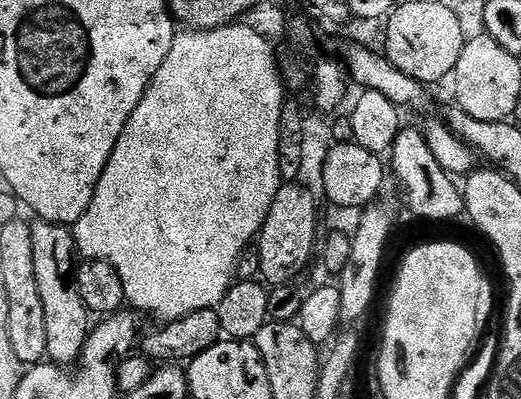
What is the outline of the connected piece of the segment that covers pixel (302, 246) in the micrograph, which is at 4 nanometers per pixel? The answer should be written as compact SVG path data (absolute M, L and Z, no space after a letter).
M298 183L280 184L277 199L269 207L269 215L259 232L259 269L263 272L262 280L272 286L283 285L291 281L311 261L311 252L316 252L315 236L319 233L319 205L316 197L305 186Z

